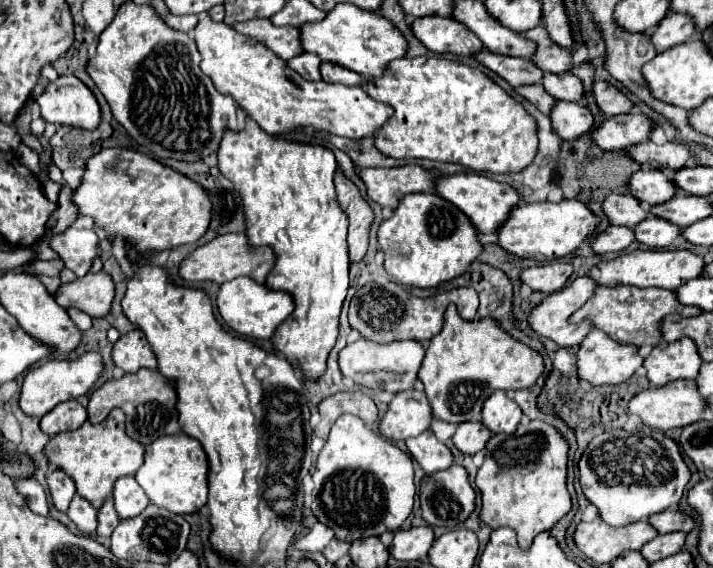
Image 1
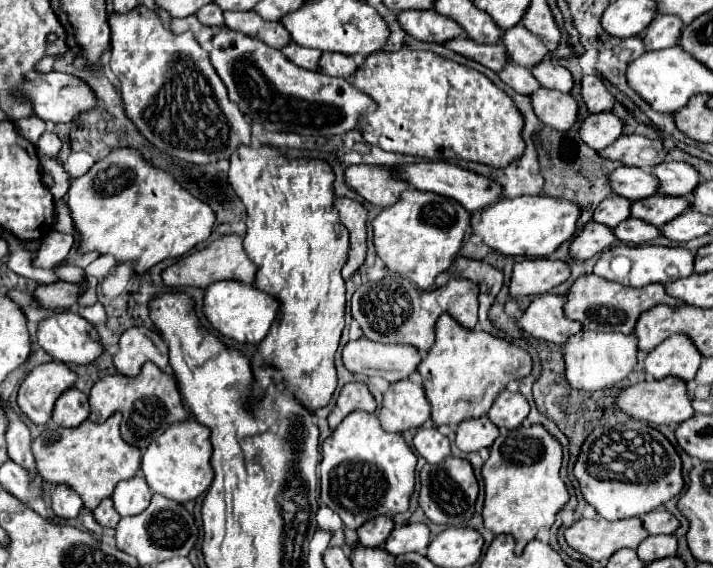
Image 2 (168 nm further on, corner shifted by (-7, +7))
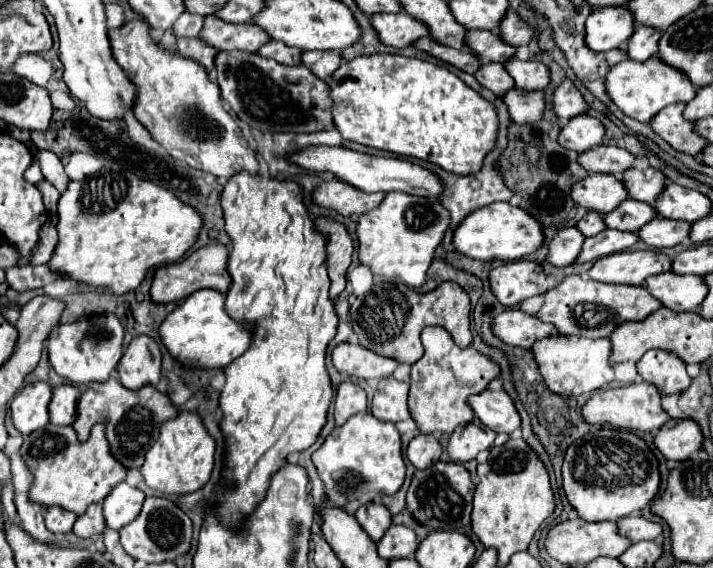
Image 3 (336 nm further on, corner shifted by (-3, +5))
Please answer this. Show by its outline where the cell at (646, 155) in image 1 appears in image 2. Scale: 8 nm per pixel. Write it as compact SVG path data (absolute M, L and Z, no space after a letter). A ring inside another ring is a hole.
M621 135L615 143L601 149L599 157L649 171L653 165L665 161L667 151L663 149L661 141L651 141L641 135Z

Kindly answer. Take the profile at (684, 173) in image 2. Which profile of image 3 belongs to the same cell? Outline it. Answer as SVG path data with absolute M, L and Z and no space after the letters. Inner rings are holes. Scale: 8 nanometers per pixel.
M647 167L647 169L631 169L623 175L623 183L629 189L629 197L645 203L655 203L669 179L663 171Z

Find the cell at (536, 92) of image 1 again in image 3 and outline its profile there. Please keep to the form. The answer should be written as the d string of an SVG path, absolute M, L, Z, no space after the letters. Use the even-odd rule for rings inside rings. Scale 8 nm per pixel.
M483 63L483 67L475 73L475 79L495 95L505 95L507 91L515 89L515 81L511 79L503 63Z

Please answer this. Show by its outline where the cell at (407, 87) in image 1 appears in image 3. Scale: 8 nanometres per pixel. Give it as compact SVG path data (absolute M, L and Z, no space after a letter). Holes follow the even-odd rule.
M389 53L363 55L355 57L349 63L345 61L343 67L339 67L339 71L335 71L331 79L327 79L327 83L331 87L331 97L335 97L337 101L335 127L347 141L405 157L425 159L433 165L443 167L445 171L453 171L459 175L479 171L487 153L495 149L499 133L499 117L495 105L483 99L475 89L467 87L455 73L431 61Z

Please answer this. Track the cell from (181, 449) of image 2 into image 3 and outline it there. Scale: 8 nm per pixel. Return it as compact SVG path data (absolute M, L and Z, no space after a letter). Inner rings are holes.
M181 411L175 419L163 423L159 439L147 451L141 473L145 483L163 495L187 495L205 487L215 463L215 439L207 433L197 413Z

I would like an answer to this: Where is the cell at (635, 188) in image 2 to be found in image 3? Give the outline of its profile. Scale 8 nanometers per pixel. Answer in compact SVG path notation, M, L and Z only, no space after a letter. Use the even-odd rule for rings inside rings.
M591 173L587 179L575 183L571 197L575 203L599 213L609 213L629 199L625 183L609 173Z

